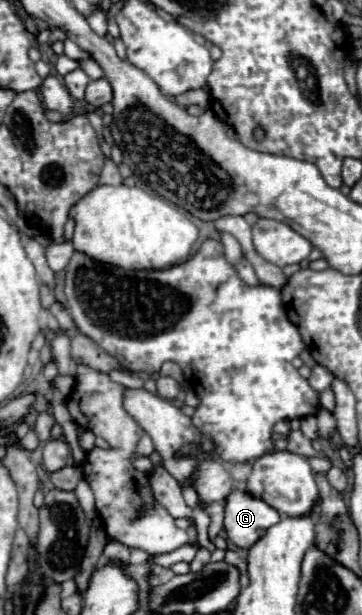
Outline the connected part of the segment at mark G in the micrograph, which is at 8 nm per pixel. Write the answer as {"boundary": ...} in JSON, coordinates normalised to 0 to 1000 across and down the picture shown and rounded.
{"boundary":[[[641,798],[624,811],[619,860],[630,876],[663,893],[691,893],[773,844],[762,828],[674,798]]]}

